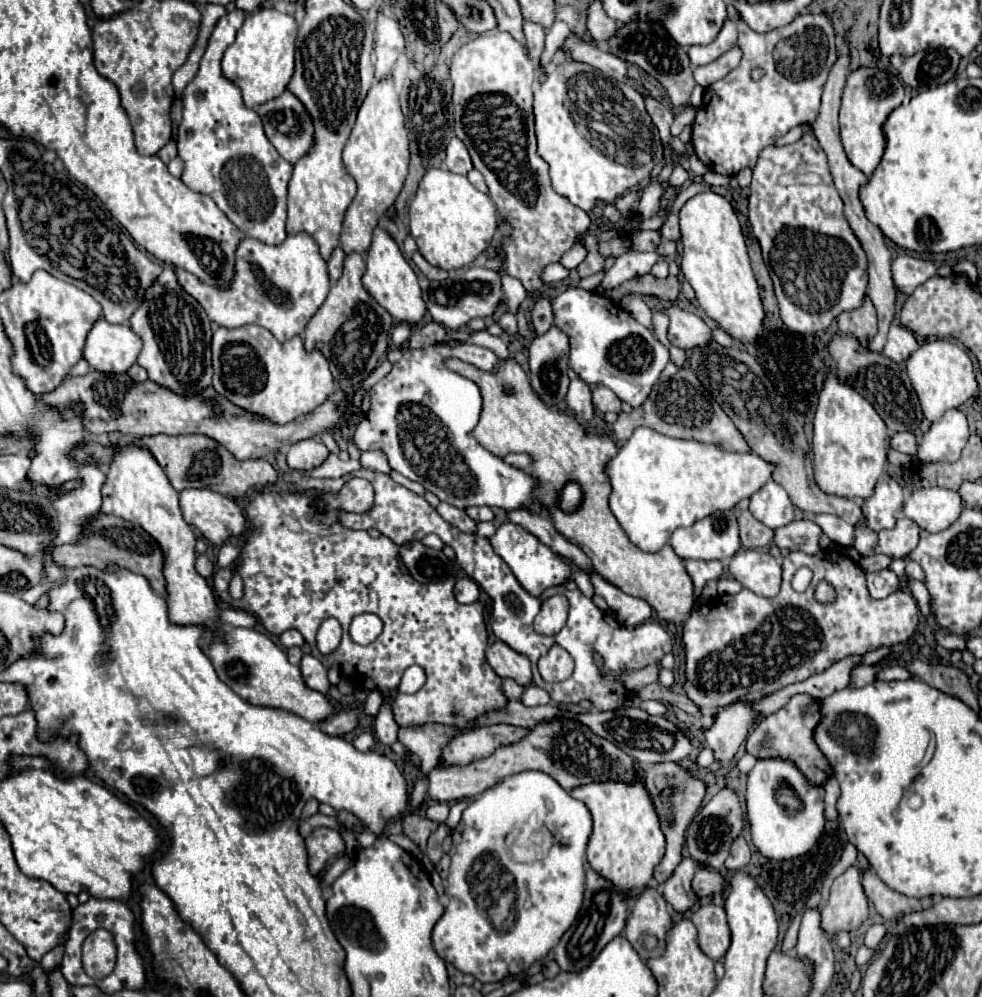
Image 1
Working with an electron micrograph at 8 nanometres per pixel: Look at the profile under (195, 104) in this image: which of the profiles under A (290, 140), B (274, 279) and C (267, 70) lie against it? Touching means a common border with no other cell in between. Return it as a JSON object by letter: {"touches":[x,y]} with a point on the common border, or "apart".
{"A":{"touches":[270,140]},"B":{"touches":[265,242]},"C":{"touches":[227,78]}}

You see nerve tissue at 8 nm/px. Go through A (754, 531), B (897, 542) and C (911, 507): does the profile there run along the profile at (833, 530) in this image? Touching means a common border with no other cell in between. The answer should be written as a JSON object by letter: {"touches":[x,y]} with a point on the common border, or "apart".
{"A":"apart","B":"apart","C":"apart"}

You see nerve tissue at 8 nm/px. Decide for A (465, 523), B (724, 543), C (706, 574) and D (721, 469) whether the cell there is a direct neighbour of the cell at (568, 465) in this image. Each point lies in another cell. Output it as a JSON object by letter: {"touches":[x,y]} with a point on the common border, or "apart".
{"A":"apart","B":{"touches":[675,552]},"C":{"touches":[690,578]},"D":{"touches":[616,517]}}

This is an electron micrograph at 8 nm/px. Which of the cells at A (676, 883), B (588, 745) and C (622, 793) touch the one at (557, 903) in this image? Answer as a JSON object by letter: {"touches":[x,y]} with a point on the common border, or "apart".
{"A":"apart","B":{"touches":[521,772]},"C":{"touches":[591,821]}}

